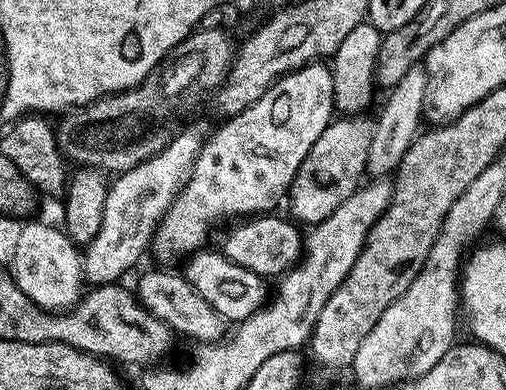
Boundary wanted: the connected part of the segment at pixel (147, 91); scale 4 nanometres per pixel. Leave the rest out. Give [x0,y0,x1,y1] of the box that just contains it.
[54,28,237,173]

